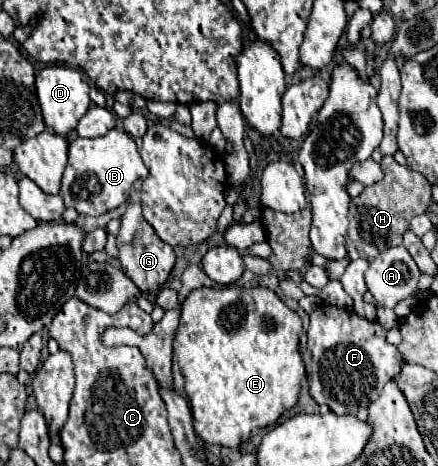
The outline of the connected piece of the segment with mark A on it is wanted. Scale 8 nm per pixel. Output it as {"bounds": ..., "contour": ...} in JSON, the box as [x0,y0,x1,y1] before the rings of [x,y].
{"bounds":[365,246,419,308],"contour":[[[395,246],[379,254],[369,264],[365,282],[377,306],[393,308],[403,298],[413,296],[419,276],[415,260],[403,246]]]}

